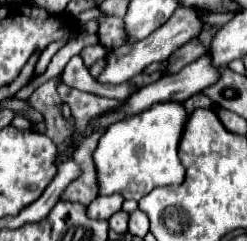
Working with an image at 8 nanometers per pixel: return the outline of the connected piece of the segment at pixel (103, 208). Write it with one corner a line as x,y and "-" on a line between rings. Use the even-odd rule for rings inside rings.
111,194
111,196
97,196
89,206
87,206
87,216
93,220
109,220
117,210
121,210
123,196
121,194

